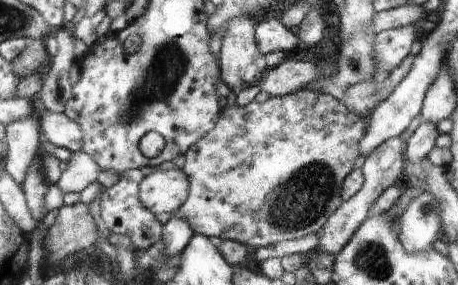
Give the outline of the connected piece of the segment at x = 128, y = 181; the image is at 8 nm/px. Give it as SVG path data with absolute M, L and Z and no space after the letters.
M130 169L111 188L102 189L100 192L101 208L105 213L104 224L110 233L128 234L136 252L148 250L153 244L161 241L163 231L163 224L156 219L155 214L146 210L146 207L143 207L140 202L139 184L143 178L140 169Z

